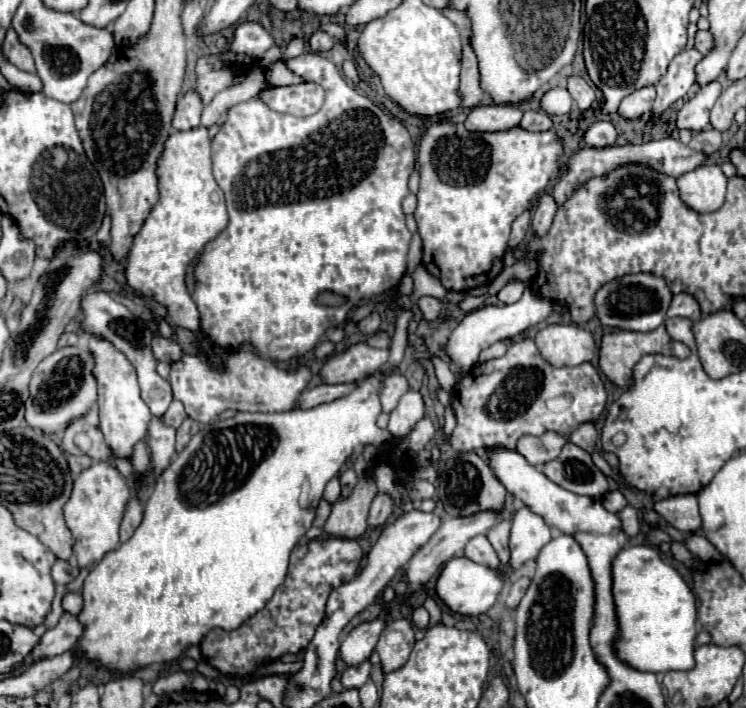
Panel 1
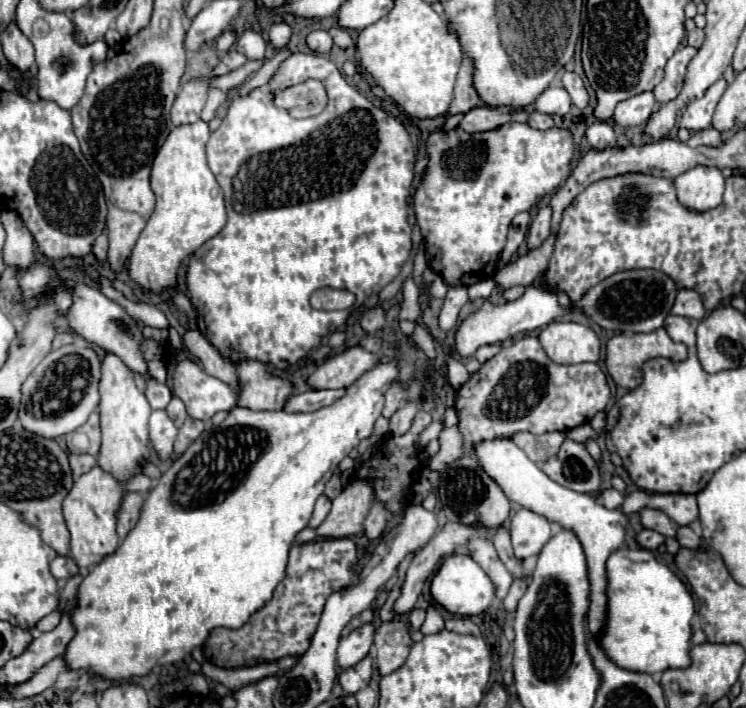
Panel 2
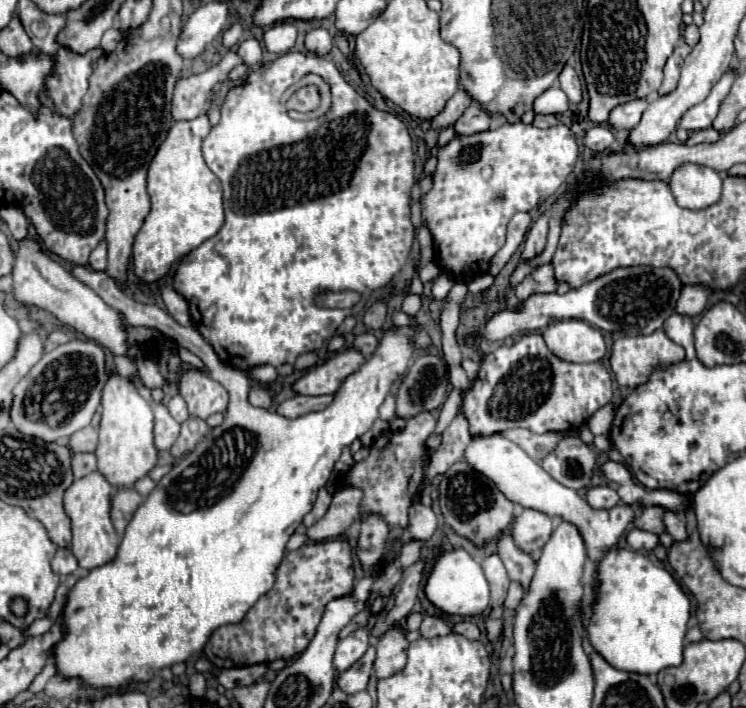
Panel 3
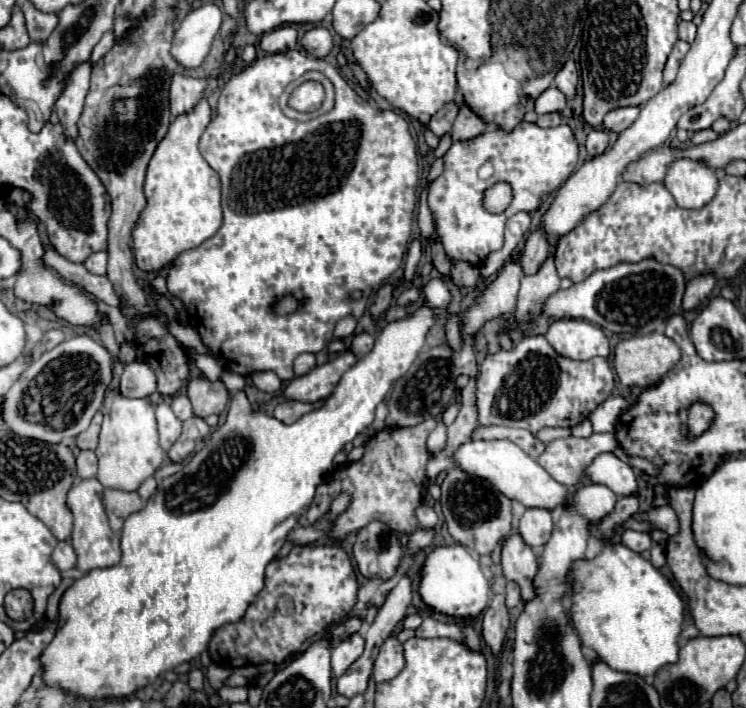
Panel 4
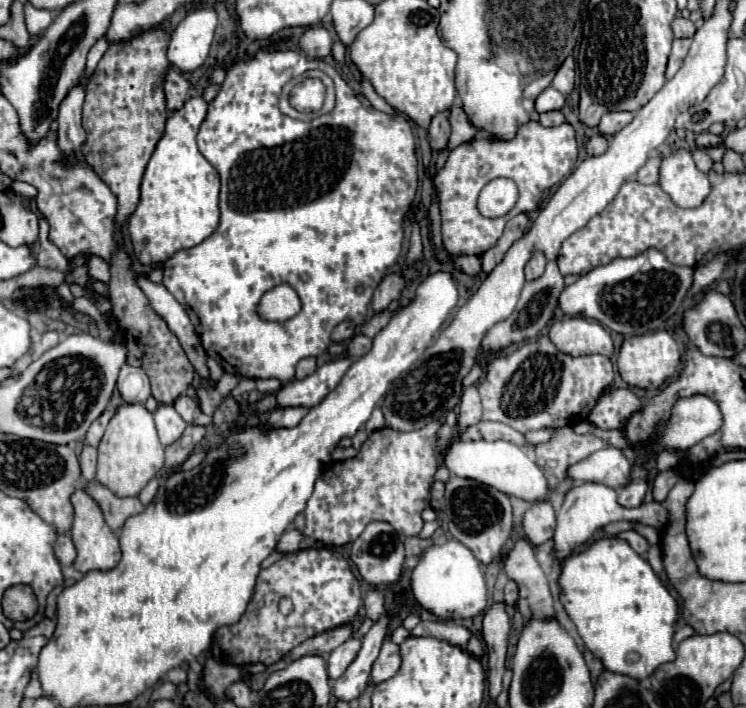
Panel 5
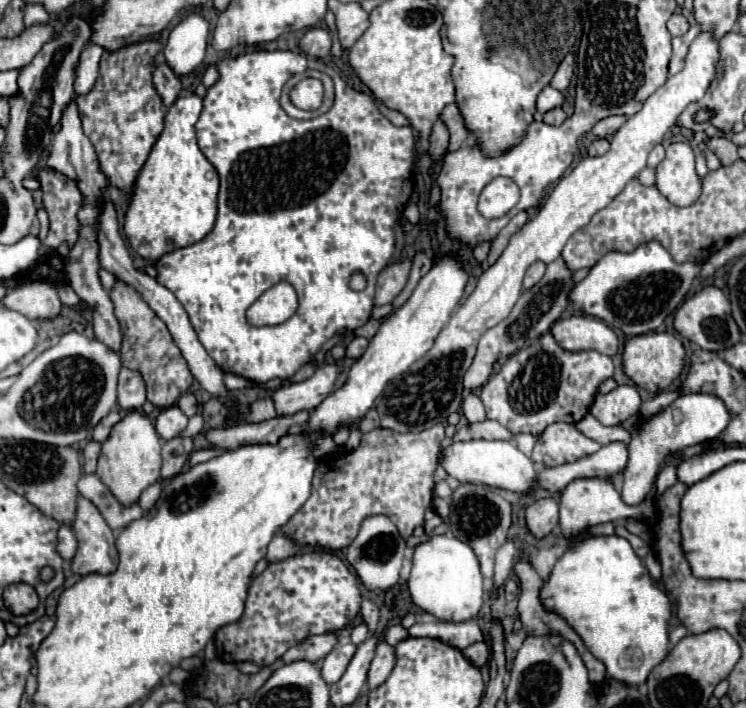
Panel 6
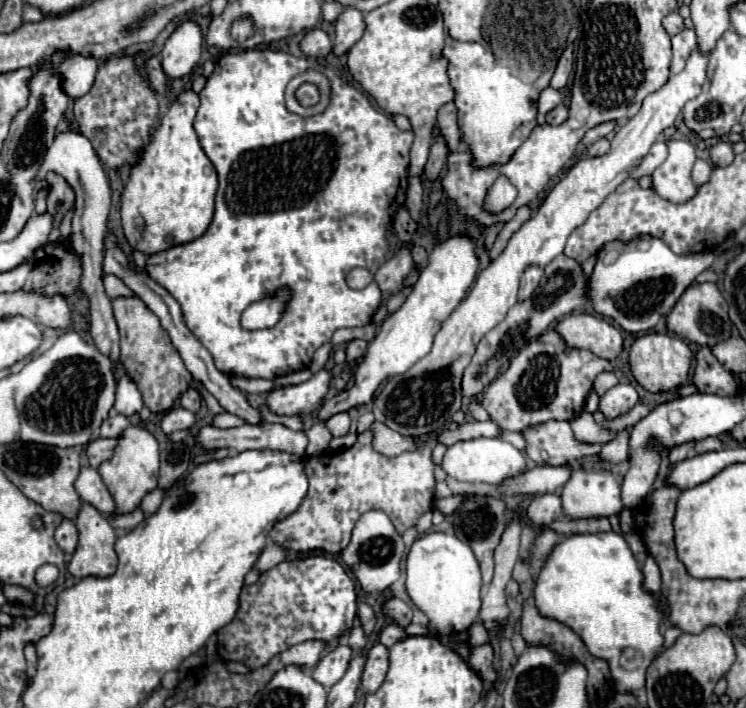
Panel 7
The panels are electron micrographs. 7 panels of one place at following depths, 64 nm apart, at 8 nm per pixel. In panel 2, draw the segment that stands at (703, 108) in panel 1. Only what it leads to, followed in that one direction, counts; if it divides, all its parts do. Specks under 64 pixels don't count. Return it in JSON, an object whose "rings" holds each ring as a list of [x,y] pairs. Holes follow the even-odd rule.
{"rings":[[[718,80],[716,84],[712,84],[706,90],[706,94],[702,98],[692,100],[680,116],[680,126],[688,128],[688,130],[694,130],[694,132],[708,128],[710,120],[712,120],[712,114],[714,114],[714,108],[716,108],[720,96],[724,94],[726,86],[728,86],[726,80]]]}

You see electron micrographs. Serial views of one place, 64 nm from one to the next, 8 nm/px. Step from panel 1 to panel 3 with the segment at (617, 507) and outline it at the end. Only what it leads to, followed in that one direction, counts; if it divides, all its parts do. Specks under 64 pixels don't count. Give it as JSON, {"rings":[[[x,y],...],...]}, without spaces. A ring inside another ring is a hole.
{"rings":[[[592,486],[586,492],[586,500],[594,508],[606,508],[608,510],[608,508],[614,508],[620,502],[620,496],[610,486]]]}

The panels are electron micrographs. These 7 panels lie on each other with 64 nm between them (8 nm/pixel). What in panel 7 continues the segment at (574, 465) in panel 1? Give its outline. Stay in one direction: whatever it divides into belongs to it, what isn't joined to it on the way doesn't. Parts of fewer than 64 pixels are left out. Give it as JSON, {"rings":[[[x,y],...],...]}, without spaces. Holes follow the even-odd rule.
{"rings":[[[550,420],[540,426],[528,426],[524,438],[528,442],[526,456],[536,464],[574,464],[600,452],[600,444],[580,444],[568,422]]]}

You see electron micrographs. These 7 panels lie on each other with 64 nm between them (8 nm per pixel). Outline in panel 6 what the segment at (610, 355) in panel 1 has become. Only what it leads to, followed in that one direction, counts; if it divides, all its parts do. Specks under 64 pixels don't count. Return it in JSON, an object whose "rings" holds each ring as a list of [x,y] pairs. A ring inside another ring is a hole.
{"rings":[[[652,332],[652,334],[634,336],[624,346],[622,370],[636,386],[648,392],[658,392],[658,390],[668,388],[680,376],[682,366],[684,366],[684,354],[686,350],[682,342],[668,332]]]}

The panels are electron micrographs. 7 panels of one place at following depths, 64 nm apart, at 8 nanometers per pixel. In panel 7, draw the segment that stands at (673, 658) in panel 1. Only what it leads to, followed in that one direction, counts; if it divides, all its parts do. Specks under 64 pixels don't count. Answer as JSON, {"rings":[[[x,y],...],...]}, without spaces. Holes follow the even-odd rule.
{"rings":[[[574,534],[556,544],[536,580],[534,600],[542,616],[568,624],[584,640],[592,656],[608,662],[618,692],[636,692],[644,686],[648,664],[652,664],[652,660],[664,648],[664,636],[660,632],[664,614],[658,606],[656,596],[644,588],[644,574],[620,534]]]}

